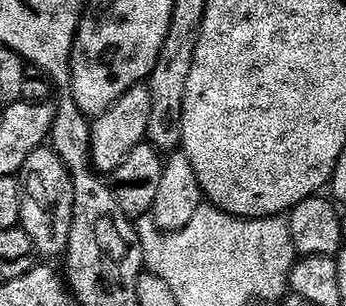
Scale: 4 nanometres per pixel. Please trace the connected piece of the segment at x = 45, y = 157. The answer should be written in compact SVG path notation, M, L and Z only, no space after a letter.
M43 144L36 152L32 152L22 165L20 171L20 185L22 187L22 216L20 230L25 237L32 240L35 251L46 258L54 258L65 255L66 245L72 232L76 207L74 204L74 176L69 165L62 163L63 158L49 145Z

